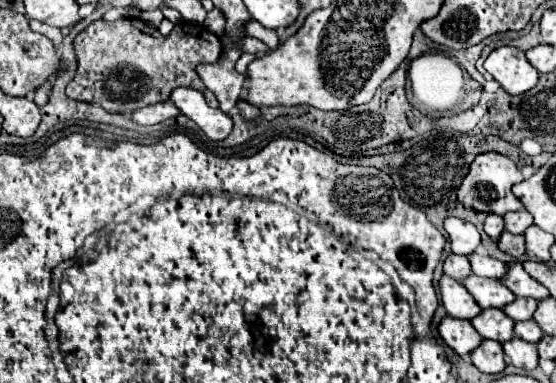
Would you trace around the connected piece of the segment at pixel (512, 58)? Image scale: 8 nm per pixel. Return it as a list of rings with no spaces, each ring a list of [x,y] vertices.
[[[515,46],[495,48],[485,60],[485,70],[509,94],[523,94],[523,92],[531,90],[539,80],[537,68],[533,68],[529,64],[525,52]]]

